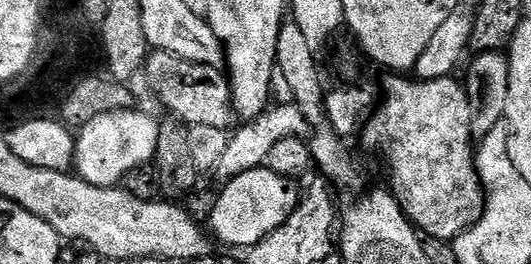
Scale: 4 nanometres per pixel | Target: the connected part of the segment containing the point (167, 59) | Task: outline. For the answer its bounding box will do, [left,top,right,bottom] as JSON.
[142,50,233,130]

